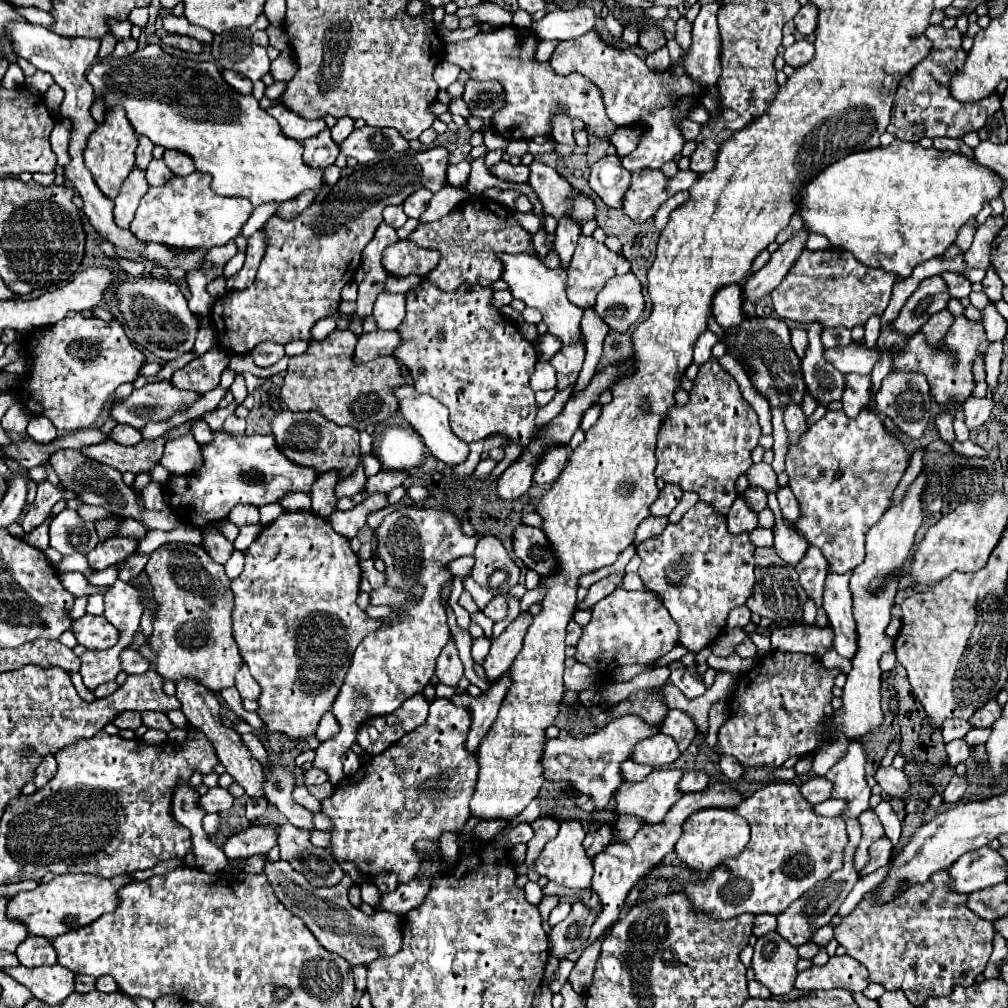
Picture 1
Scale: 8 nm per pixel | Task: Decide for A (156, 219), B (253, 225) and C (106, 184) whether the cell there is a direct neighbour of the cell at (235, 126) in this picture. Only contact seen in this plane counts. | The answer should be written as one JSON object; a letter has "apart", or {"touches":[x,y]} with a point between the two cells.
{"A":{"touches":[220,194]},"B":{"touches":[266,203]},"C":{"touches":[125,116]}}

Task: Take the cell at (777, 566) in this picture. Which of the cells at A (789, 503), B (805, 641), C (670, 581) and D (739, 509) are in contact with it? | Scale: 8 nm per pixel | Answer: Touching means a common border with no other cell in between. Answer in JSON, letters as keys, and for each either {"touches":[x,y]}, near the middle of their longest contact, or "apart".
{"A":"apart","B":{"touches":[789,625]},"C":{"touches":[754,575]},"D":"apart"}

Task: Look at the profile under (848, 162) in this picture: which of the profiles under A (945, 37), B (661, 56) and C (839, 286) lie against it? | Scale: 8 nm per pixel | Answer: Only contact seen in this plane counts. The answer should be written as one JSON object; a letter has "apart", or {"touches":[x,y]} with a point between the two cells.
{"A":{"touches":[906,140]},"B":"apart","C":{"touches":[862,262]}}

